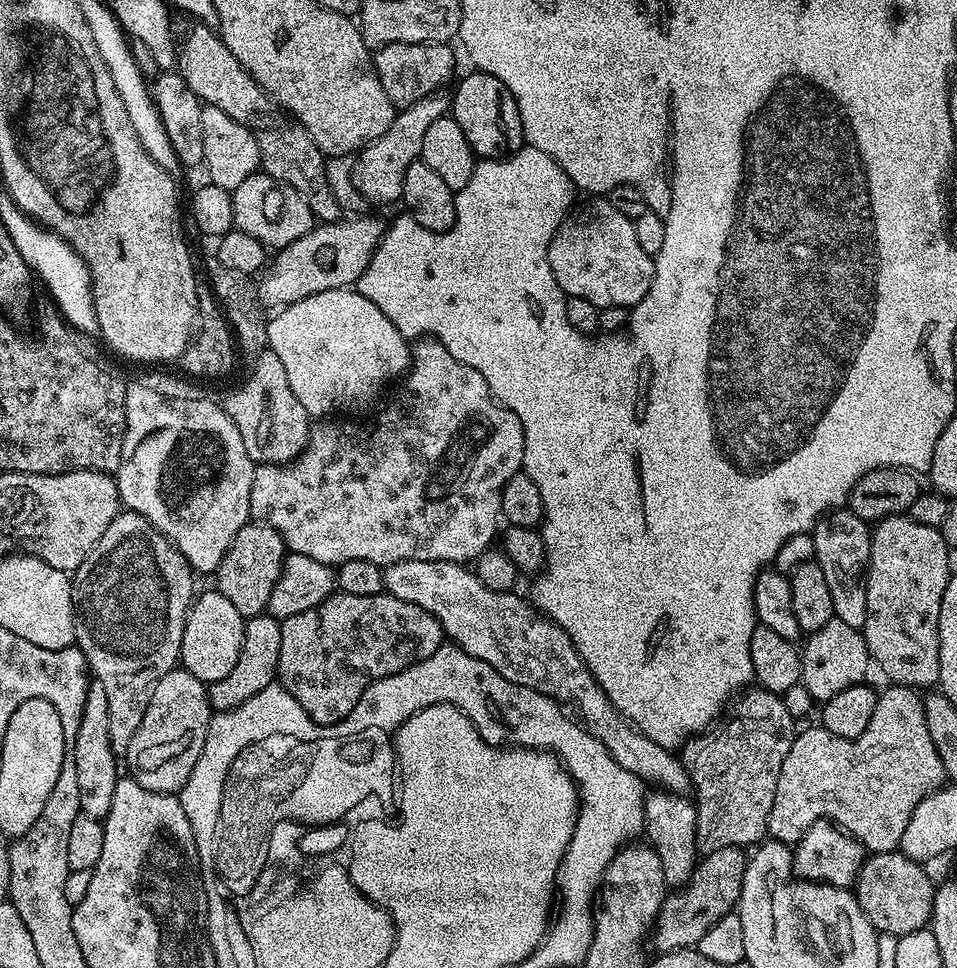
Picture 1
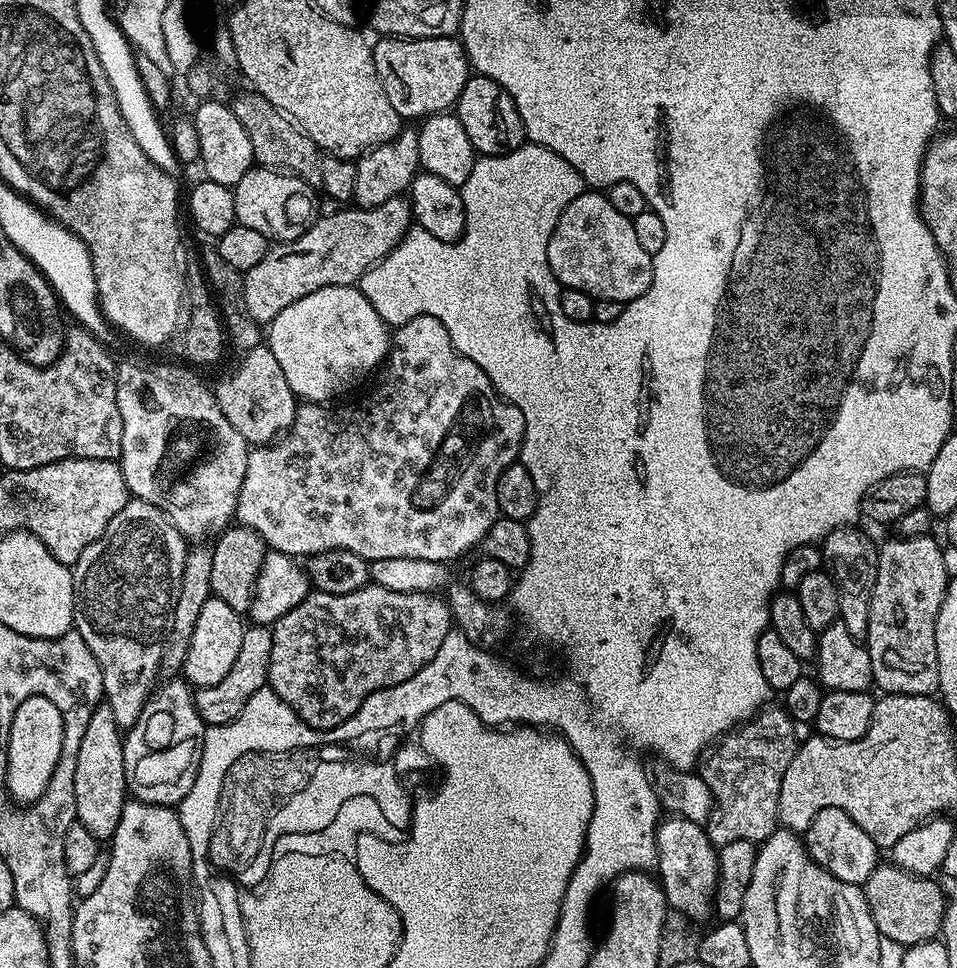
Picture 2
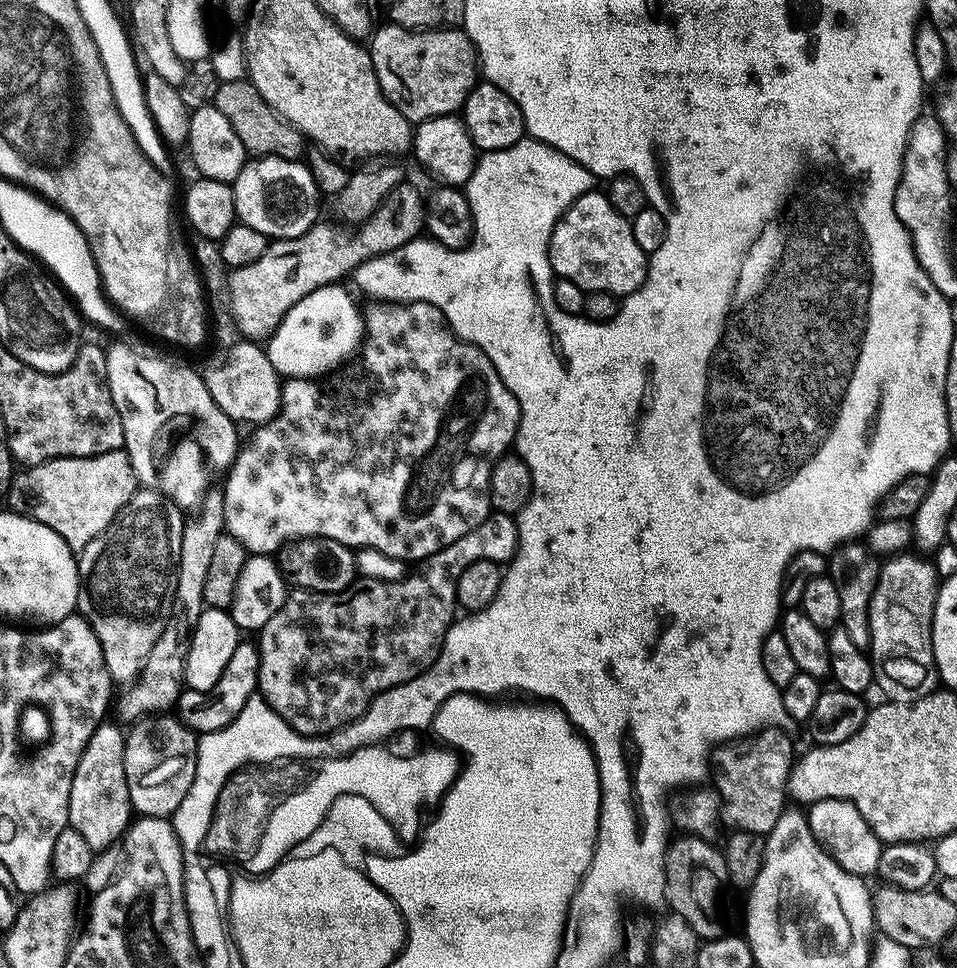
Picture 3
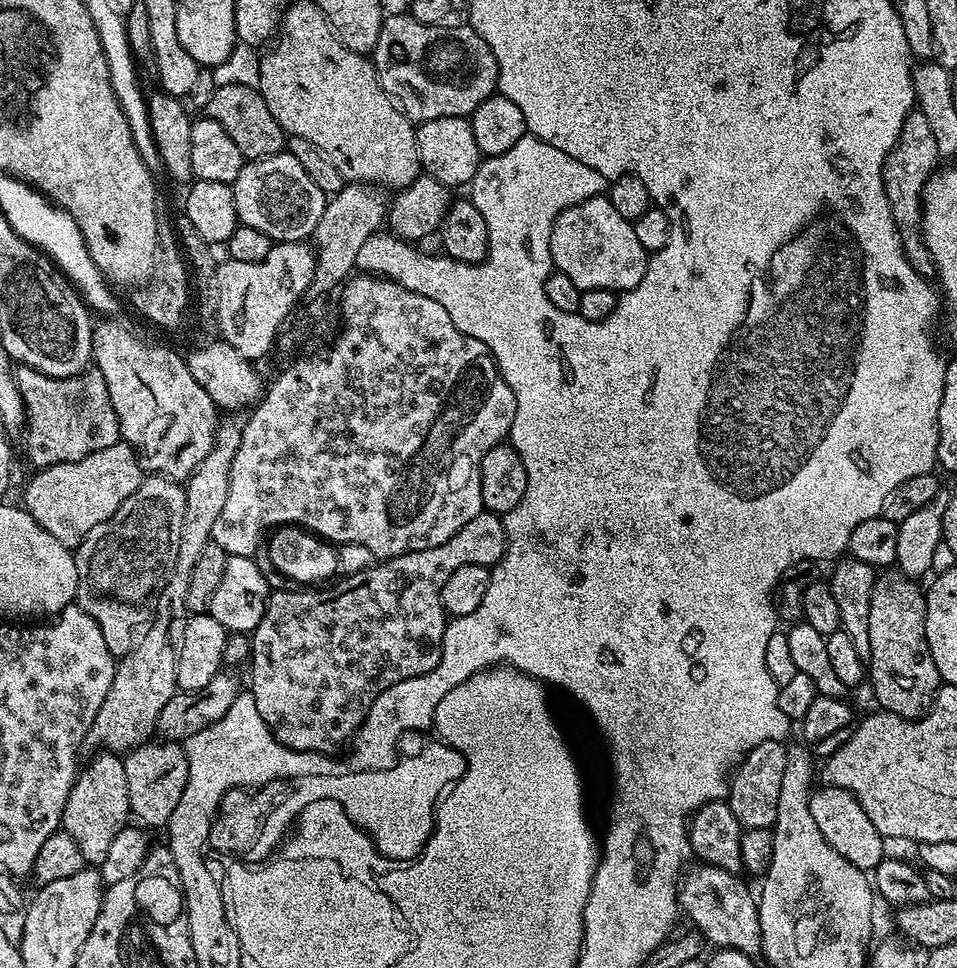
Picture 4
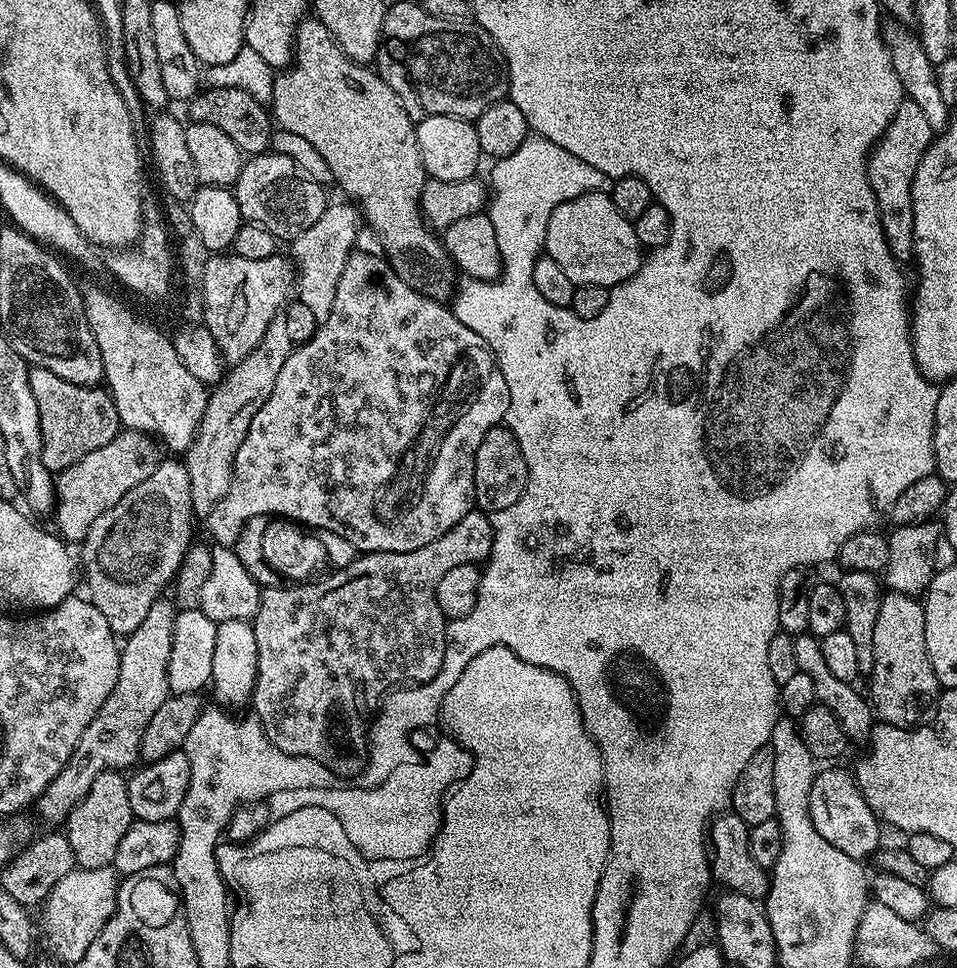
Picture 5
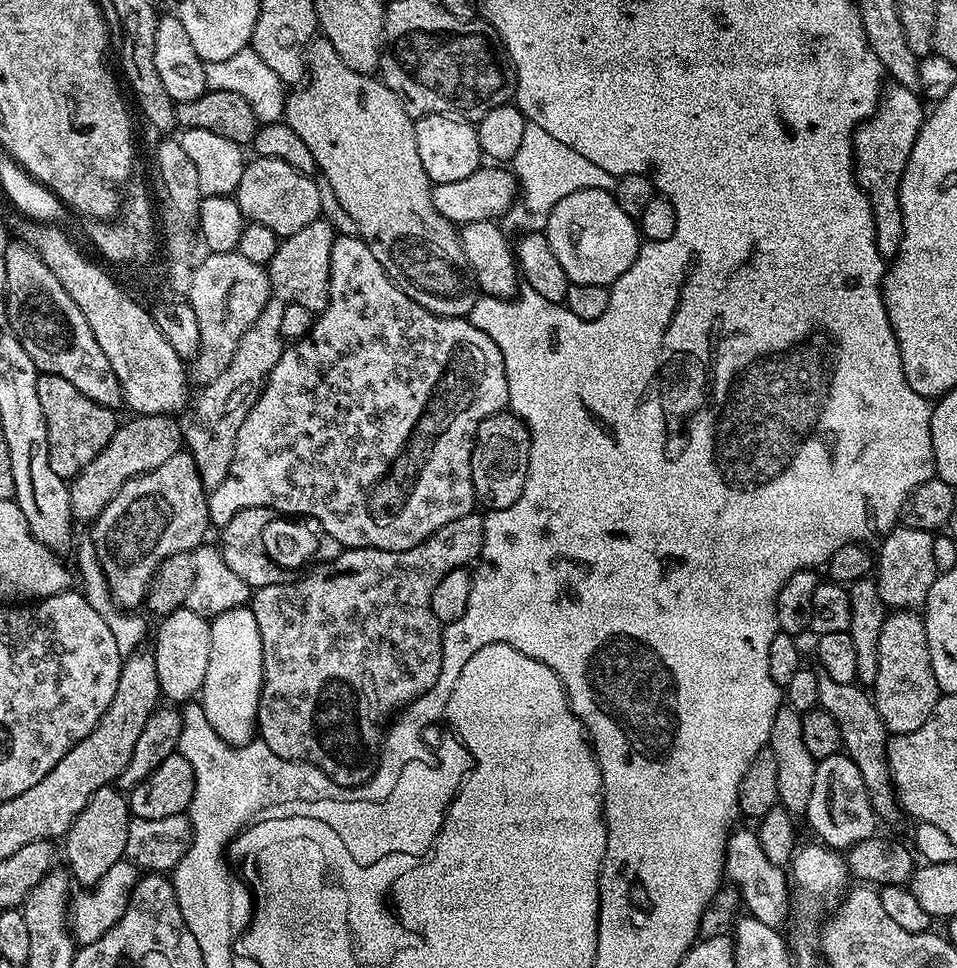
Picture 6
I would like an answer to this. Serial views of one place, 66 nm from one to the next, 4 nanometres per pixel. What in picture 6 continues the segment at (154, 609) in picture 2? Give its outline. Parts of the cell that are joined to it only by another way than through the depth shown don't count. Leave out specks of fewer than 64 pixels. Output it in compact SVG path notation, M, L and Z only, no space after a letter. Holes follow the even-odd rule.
M181 450L162 462L162 466L127 480L100 511L91 528L96 557L112 599L125 610L139 609L145 603L148 583L160 569L160 563L179 552L191 553L199 548L210 529L208 492L192 455Z

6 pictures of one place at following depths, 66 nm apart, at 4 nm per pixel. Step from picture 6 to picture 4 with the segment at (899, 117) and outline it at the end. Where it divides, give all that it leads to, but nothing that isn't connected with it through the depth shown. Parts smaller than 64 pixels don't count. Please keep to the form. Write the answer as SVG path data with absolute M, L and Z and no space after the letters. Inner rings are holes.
M919 110L909 112L900 131L898 142L884 160L884 189L886 198L890 202L890 214L894 218L896 229L900 232L900 241L906 258L910 266L914 266L916 273L925 278L931 277L936 267L924 241L924 232L920 229L924 217L922 201L926 182L932 177L932 173L937 171L938 163L936 162L940 159L941 156L934 142L933 130L930 130L925 115Z

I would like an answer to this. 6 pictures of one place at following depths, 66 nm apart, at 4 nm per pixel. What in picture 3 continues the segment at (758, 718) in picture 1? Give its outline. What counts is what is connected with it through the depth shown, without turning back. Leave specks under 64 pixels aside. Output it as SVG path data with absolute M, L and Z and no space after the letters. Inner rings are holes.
M761 728L751 736L741 736L739 740L730 740L719 745L710 753L710 776L714 781L716 793L720 795L720 815L729 829L738 832L758 832L766 834L778 822L778 818L786 811L788 796L788 775L792 773L794 755L792 756L792 740L787 731L778 728Z

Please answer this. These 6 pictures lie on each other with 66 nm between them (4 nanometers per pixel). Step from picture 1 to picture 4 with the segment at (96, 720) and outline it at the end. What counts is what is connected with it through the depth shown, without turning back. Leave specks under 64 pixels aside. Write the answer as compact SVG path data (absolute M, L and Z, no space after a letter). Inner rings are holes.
M107 750L93 756L96 757L85 768L83 765L82 771L72 784L66 798L62 821L63 831L68 832L74 842L78 842L82 858L88 866L98 866L103 862L114 838L118 838L123 828L129 827L132 811L123 759L117 753Z

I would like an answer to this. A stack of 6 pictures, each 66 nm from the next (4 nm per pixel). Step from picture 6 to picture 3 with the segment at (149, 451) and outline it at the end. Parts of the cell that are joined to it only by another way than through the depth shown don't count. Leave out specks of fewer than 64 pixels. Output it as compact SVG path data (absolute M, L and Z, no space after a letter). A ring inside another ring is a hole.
M107 452L97 456L71 456L54 458L41 464L34 464L13 475L6 498L7 507L21 512L42 526L50 526L73 550L84 548L110 526L122 506L138 490L128 453Z

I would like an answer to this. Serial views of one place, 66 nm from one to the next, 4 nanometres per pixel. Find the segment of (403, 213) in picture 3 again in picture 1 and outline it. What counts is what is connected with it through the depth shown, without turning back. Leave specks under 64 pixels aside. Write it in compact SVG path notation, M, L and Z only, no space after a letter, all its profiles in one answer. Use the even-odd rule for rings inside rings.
M356 214L332 224L317 223L311 232L279 249L259 277L260 303L269 309L279 310L319 292L352 288L366 270L386 231L385 221L368 215Z

